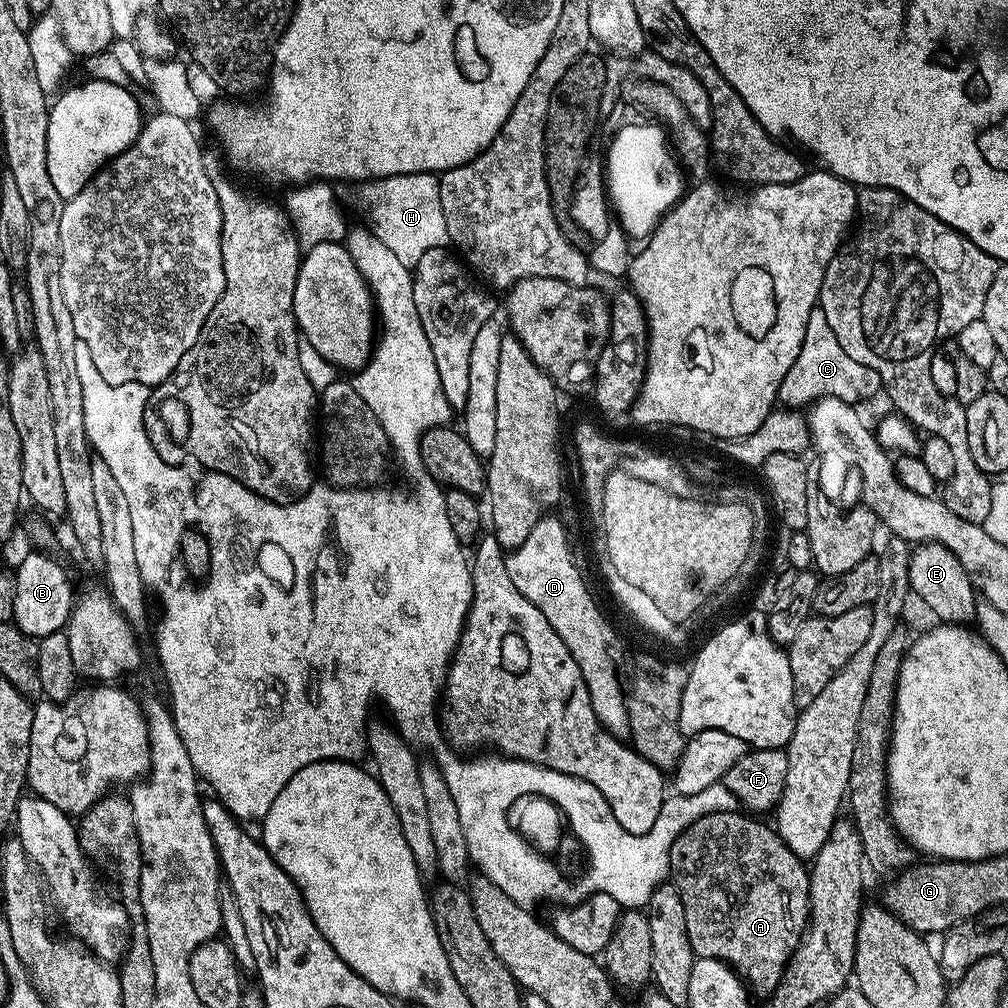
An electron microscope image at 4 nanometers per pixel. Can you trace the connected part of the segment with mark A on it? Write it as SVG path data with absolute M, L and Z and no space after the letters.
M721 810L698 818L674 842L670 880L682 894L693 957L716 959L731 966L756 996L767 998L778 986L807 929L811 878L809 865L790 850L775 827L767 828L760 820L740 810Z

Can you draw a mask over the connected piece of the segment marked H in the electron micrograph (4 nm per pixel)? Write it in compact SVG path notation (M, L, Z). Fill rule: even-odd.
M433 173L385 176L367 181L359 188L368 212L370 230L394 253L394 258L414 270L426 250L447 247L450 242L442 214L440 181Z

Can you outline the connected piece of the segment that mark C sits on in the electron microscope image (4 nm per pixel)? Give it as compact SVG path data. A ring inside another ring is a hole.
M819 306L810 314L812 324L806 322L806 338L802 338L802 350L796 353L794 366L788 368L786 378L780 384L779 403L791 405L792 392L807 402L823 400L825 396L833 396L853 406L859 400L868 400L871 396L881 395L882 385L878 370L870 370L870 366L862 366L838 346L838 338L834 338L834 330L830 330L830 322L826 322L826 314L822 314Z

